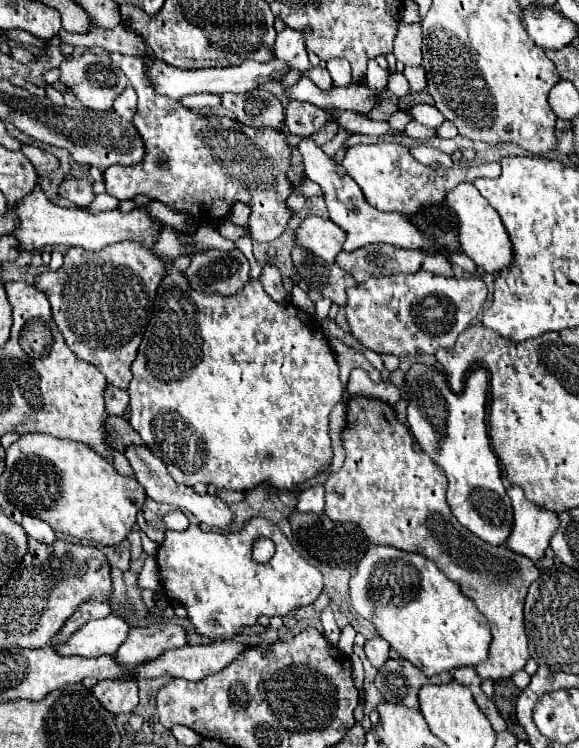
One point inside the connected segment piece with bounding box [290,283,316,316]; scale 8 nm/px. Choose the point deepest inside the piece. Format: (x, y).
(298, 297)

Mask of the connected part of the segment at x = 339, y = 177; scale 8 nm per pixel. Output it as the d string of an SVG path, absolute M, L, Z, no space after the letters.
M310 138L302 140L298 144L298 150L304 158L306 176L310 180L314 180L324 192L324 200L326 200L330 220L346 230L346 242L344 242L346 252L358 250L358 248L368 246L368 244L392 244L396 248L406 248L406 250L412 248L412 250L424 252L424 254L436 254L438 252L432 246L432 242L424 236L424 232L420 232L420 228L416 224L412 224L404 214L400 214L400 212L380 212L380 210L372 208L366 202L362 190L356 186L356 182L344 172L344 168L340 164L336 164L330 156L326 156L314 144L314 140L310 140Z

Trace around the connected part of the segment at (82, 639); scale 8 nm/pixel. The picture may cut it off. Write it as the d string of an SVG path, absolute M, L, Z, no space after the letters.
M110 614L100 620L90 620L84 628L72 634L72 638L58 646L58 654L62 656L88 656L96 658L102 654L114 654L120 644L128 638L130 624L118 616Z

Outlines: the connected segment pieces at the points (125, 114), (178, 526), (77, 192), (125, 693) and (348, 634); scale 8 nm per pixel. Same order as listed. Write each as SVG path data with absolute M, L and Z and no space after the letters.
M128 86L128 88L120 94L120 98L116 98L114 110L116 110L116 114L118 114L120 118L132 120L134 114L136 114L136 104L138 104L138 96L136 96L134 88Z
M180 510L168 512L168 514L164 516L164 524L166 524L168 530L178 530L178 532L182 532L182 530L186 530L186 528L190 526L188 518L186 518L184 512L180 512Z
M76 178L74 180L64 180L60 184L58 196L68 198L74 206L82 206L82 208L92 204L94 198L96 198L96 194L92 190L92 182L90 180L76 180Z
M100 680L92 694L112 714L128 714L138 706L138 684L136 680Z
M346 626L344 630L342 630L342 634L340 634L340 642L338 642L338 648L344 652L344 654L352 654L352 646L354 646L354 636L356 636L356 632L354 632L354 628L352 626Z

